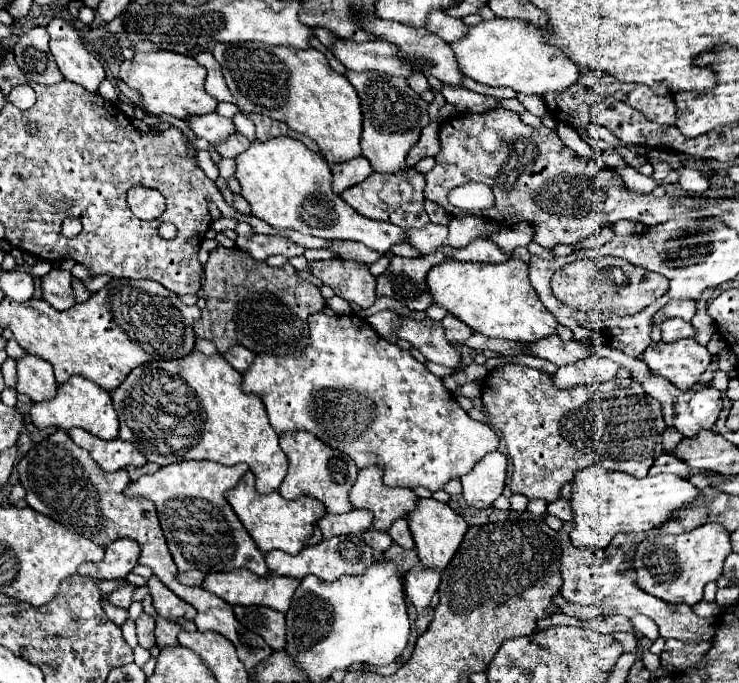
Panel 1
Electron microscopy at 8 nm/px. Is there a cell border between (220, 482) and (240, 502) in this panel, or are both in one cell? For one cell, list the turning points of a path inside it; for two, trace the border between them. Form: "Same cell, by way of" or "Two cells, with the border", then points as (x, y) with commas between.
Two cells, with the border (249, 471), (237, 482), (234, 488), (225, 492), (225, 498), (243, 523), (245, 530), (257, 545), (257, 548), (265, 555)

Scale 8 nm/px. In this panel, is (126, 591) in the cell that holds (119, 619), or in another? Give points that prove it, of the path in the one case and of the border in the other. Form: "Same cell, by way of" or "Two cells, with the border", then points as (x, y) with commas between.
Two cells, with the border (105, 599), (106, 601), (109, 601), (111, 604), (113, 604), (113, 606), (118, 606), (119, 608), (128, 610)

